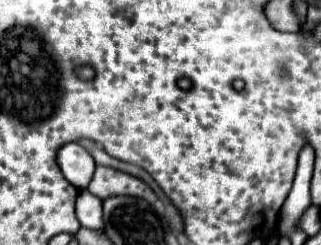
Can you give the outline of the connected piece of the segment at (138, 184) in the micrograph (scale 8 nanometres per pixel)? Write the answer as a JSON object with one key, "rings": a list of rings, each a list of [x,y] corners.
{"rings":[[[101,165],[95,169],[95,175],[93,175],[87,191],[93,193],[95,197],[131,195],[131,197],[145,197],[147,203],[157,201],[155,193],[141,179],[121,173],[121,171],[115,171],[111,167],[101,167]]]}

